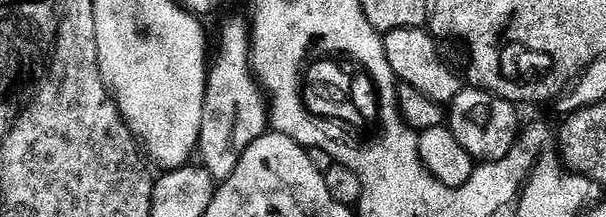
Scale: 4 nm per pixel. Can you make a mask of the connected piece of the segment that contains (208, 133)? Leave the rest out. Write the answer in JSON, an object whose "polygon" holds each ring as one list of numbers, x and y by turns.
{"polygon":[[237,24,222,36,222,51,215,62,213,59,206,75,204,120,197,148,197,153,202,154,201,165,218,184,226,182,228,176,236,172,236,164,240,164,244,152,268,130,268,99,251,73,247,27]]}

